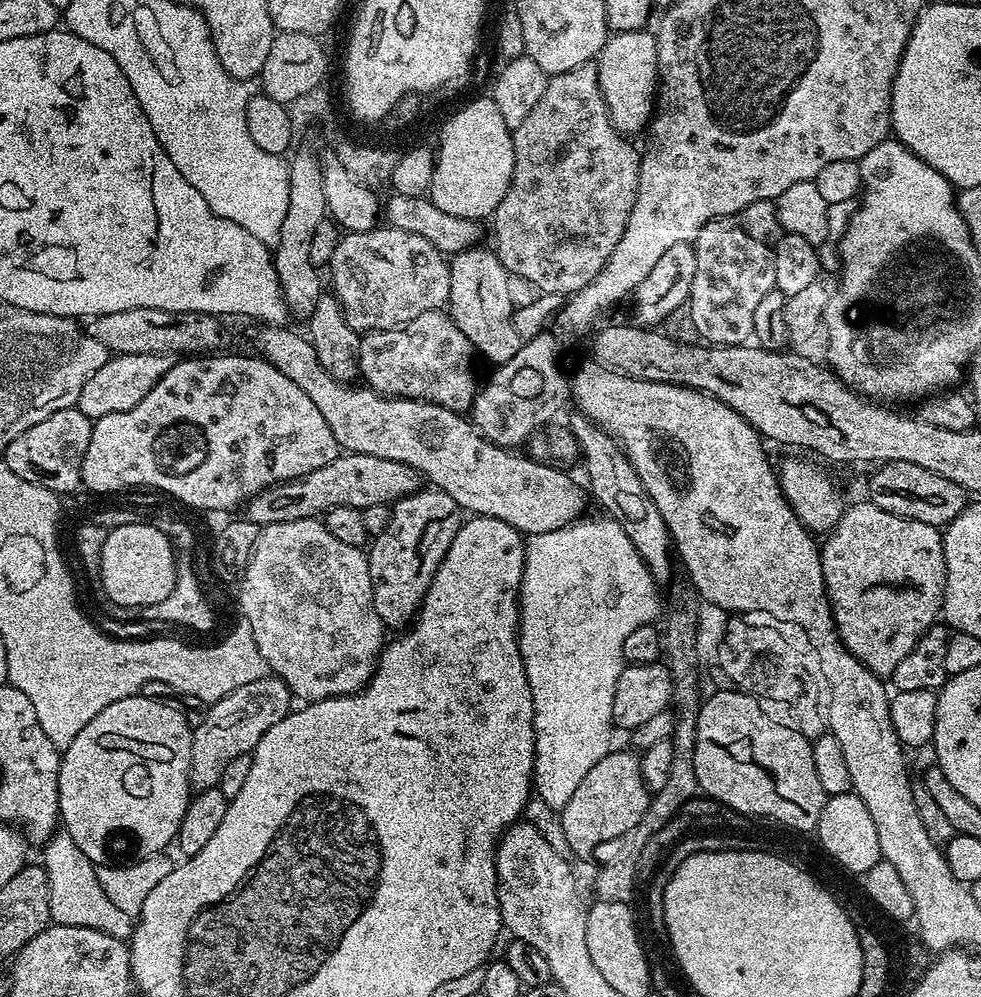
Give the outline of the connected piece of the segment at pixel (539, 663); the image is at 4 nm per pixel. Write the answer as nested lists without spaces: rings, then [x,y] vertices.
[[[611,518],[588,519],[575,520],[562,530],[550,530],[550,534],[527,537],[518,593],[520,653],[534,702],[534,792],[546,806],[557,810],[570,802],[582,778],[590,774],[590,766],[613,751],[614,690],[626,666],[622,646],[634,630],[653,623],[660,612],[661,589],[638,550],[634,550],[634,542],[626,538],[626,530]]]

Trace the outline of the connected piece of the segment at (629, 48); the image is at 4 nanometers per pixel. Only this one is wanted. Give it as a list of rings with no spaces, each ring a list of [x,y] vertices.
[[[651,31],[612,32],[594,61],[598,70],[598,86],[608,107],[612,125],[619,132],[643,133],[654,111],[658,87],[658,46]]]

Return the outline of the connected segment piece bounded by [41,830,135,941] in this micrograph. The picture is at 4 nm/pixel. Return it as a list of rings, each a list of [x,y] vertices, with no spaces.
[[[58,830],[42,848],[42,866],[48,875],[50,890],[50,914],[53,924],[84,926],[87,929],[102,930],[119,940],[125,941],[135,928],[134,918],[123,913],[110,898],[106,897],[97,880],[97,867],[86,858],[68,832]]]

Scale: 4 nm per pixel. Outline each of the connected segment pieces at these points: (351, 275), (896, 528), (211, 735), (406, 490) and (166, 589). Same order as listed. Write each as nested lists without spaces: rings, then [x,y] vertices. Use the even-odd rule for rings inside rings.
[[[377,226],[365,232],[344,232],[332,248],[328,272],[346,322],[358,333],[400,328],[418,314],[443,309],[450,294],[450,264],[445,254],[419,234]]]
[[[862,500],[854,505],[852,503],[845,507],[840,515],[840,520],[832,527],[831,532],[823,537],[820,548],[820,561],[822,562],[822,574],[824,585],[828,591],[828,600],[832,603],[832,617],[836,623],[836,633],[840,636],[841,642],[854,654],[862,666],[866,666],[872,673],[881,678],[891,677],[894,666],[914,650],[914,646],[922,638],[922,634],[931,624],[937,623],[944,607],[944,583],[946,582],[946,562],[944,561],[944,537],[941,529],[930,526],[926,522],[914,522],[910,518],[898,518],[898,514],[890,514],[881,507],[874,506],[872,501]]]
[[[271,674],[258,678],[258,682],[246,682],[246,686],[238,686],[238,690],[216,701],[205,711],[202,722],[192,730],[189,785],[196,792],[217,787],[228,763],[239,756],[249,755],[258,746],[262,734],[266,734],[274,722],[282,722],[293,708],[292,691],[279,676]]]
[[[344,452],[336,456],[334,462],[320,467],[318,470],[310,470],[302,478],[294,478],[286,482],[271,484],[266,490],[254,494],[243,505],[243,519],[250,523],[263,526],[265,524],[277,524],[278,522],[298,522],[299,520],[315,520],[323,517],[334,506],[354,506],[363,510],[366,506],[378,506],[379,504],[393,505],[412,492],[420,491],[422,477],[410,466],[402,462],[390,462],[390,458],[374,458],[374,454],[358,454],[357,452]]]
[[[152,522],[118,526],[105,535],[100,551],[98,583],[104,587],[104,596],[109,601],[120,607],[144,608],[169,597],[175,582],[176,558],[171,543],[166,534],[156,529]]]

